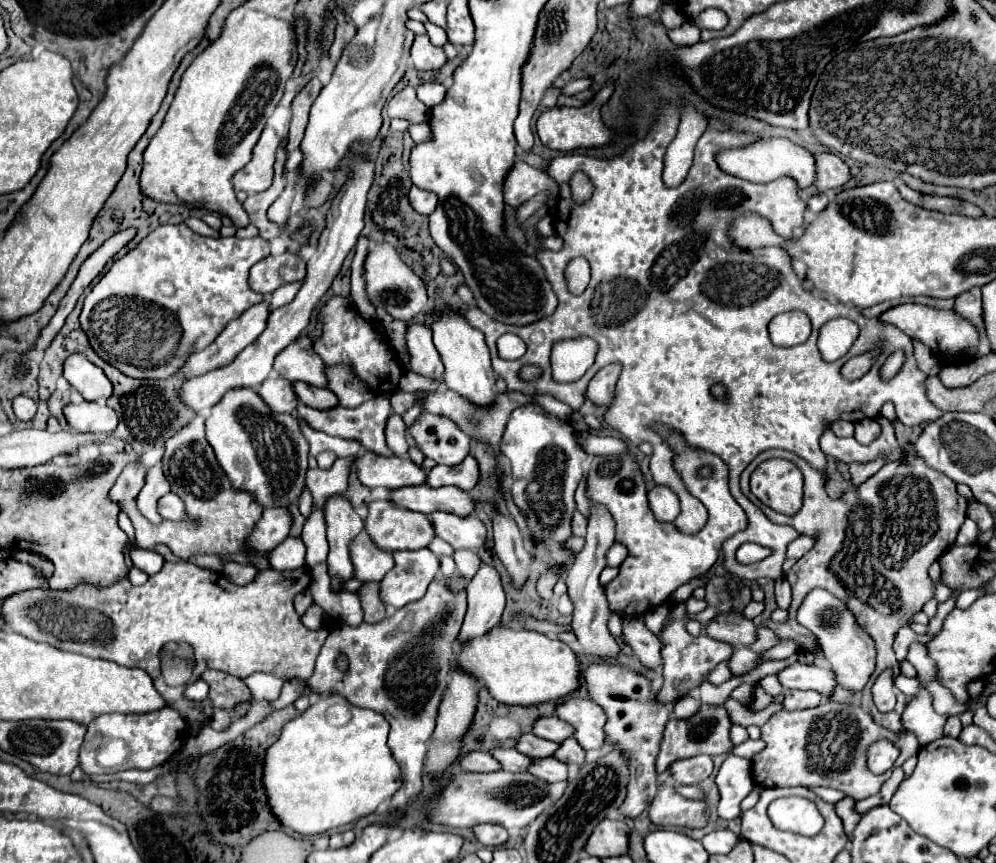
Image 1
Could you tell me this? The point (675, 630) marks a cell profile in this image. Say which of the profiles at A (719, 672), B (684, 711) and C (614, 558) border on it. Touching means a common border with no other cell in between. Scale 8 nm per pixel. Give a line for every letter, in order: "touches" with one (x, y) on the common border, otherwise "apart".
A: touches (714, 667)
B: touches (682, 697)
C: apart

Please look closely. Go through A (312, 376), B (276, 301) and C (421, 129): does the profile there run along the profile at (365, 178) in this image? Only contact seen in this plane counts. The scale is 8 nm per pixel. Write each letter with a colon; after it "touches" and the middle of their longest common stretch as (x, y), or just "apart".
A: touches (279, 351)
B: touches (291, 301)
C: apart

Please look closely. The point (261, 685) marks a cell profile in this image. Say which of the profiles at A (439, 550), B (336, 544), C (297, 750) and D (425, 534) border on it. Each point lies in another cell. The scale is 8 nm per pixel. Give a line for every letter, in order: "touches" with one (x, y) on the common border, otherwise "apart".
A: apart
B: apart
C: apart
D: apart

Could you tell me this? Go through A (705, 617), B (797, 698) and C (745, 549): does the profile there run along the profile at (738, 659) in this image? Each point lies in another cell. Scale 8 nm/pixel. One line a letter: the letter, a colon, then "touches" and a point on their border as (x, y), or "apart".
A: apart
B: apart
C: apart

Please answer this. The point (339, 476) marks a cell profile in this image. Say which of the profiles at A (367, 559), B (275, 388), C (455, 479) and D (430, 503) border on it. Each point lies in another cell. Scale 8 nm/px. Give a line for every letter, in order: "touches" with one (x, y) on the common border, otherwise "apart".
A: apart
B: apart
C: apart
D: apart

